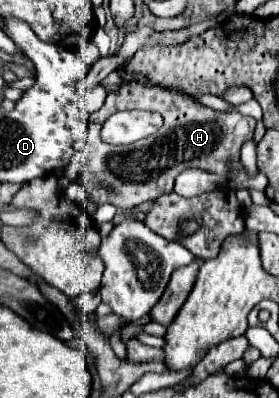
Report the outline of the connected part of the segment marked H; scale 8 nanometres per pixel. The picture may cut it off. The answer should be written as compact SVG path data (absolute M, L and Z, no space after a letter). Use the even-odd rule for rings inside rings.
M124 81L118 93L108 93L104 105L90 115L88 121L88 145L78 151L64 175L72 183L80 183L86 187L88 197L94 205L112 203L118 209L132 209L148 199L156 199L160 195L172 193L174 179L186 167L200 167L204 171L212 171L224 179L230 179L230 163L240 161L240 149L254 135L256 121L252 117L244 117L240 113L220 113L206 105L200 105L188 93L180 93L178 89L162 89L162 85L146 87L136 81ZM122 109L146 109L158 111L164 117L164 125L158 133L140 139L132 145L108 145L108 149L94 149L96 139L100 135L102 123L108 115ZM104 185L114 185L116 193L104 189Z

